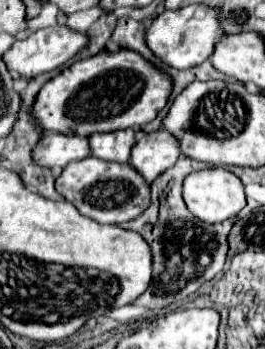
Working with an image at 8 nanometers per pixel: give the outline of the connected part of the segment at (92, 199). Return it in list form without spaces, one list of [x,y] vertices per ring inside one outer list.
[[[85,157],[69,163],[55,179],[55,189],[61,197],[73,203],[81,215],[99,223],[123,223],[141,215],[149,207],[149,185],[141,175],[135,175],[127,163],[107,163],[97,157]]]

